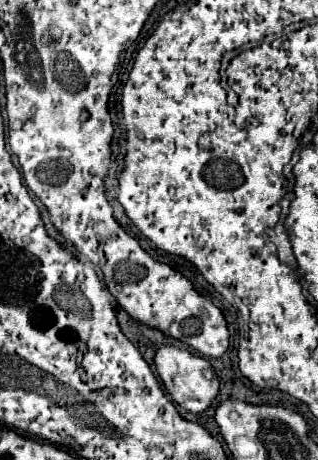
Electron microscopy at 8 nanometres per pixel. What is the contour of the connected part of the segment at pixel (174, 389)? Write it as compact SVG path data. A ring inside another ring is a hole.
M159 346L155 350L153 362L157 366L157 374L159 374L165 390L169 392L169 396L181 408L185 408L189 412L203 412L219 392L219 378L215 374L213 366L209 364L209 360L203 358L203 356L195 356L195 354L191 354L189 350L183 350L183 348Z

